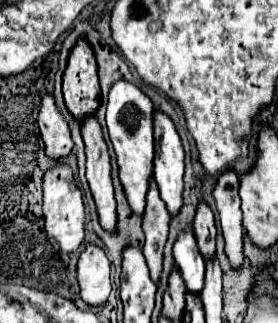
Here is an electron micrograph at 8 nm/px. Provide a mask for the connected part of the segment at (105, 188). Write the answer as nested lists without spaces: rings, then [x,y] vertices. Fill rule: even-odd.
[[[89,116],[81,124],[81,134],[85,142],[85,154],[87,154],[87,182],[89,182],[95,206],[97,206],[101,228],[107,234],[115,234],[117,232],[117,204],[113,198],[109,152],[101,134],[101,126],[95,116]]]

